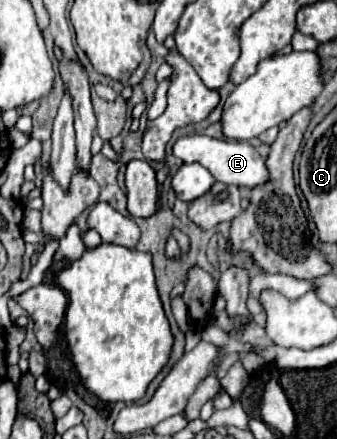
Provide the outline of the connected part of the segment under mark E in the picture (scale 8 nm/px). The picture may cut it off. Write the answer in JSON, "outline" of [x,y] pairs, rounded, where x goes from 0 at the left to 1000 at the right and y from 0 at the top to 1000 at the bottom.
{"outline":[[[570,305],[570,310],[528,314],[510,333],[510,346],[516,346],[522,360],[534,360],[552,374],[564,374],[564,369],[599,374],[647,415],[665,415],[665,419],[754,428],[760,419],[789,415],[789,401],[795,401],[783,364],[760,346],[760,337],[742,333],[736,323],[641,319],[641,314],[623,314],[623,310],[605,310],[605,305]]]}

